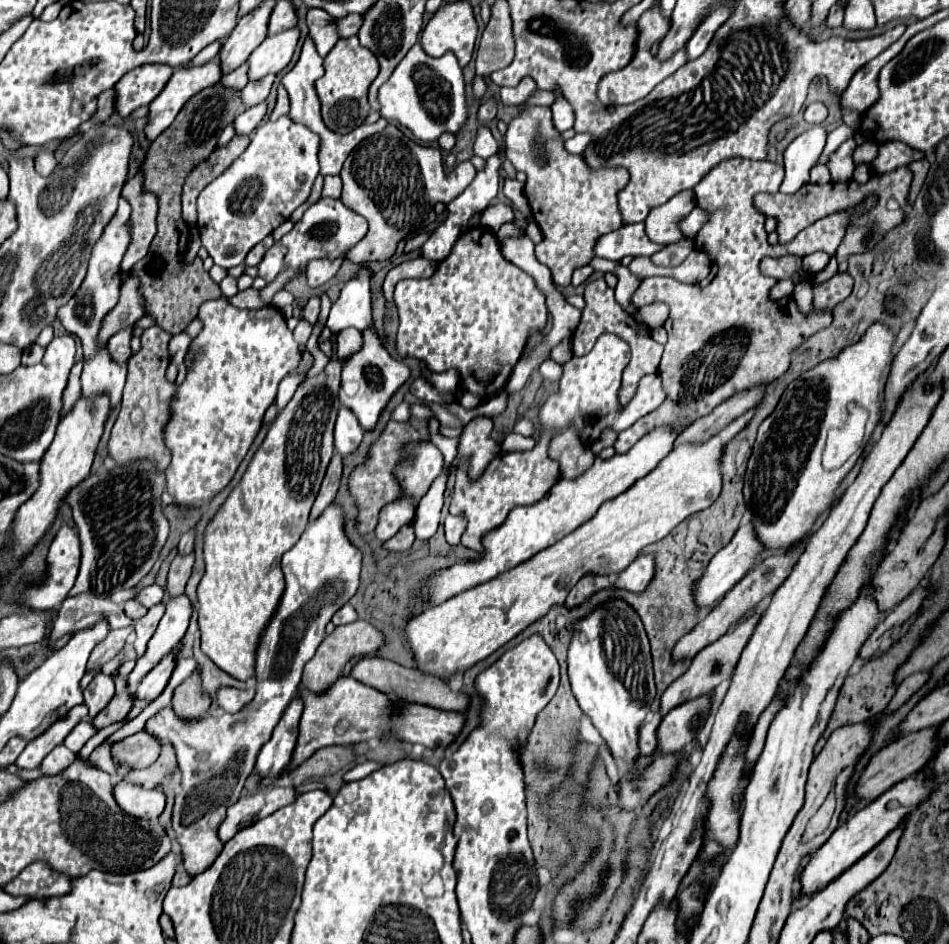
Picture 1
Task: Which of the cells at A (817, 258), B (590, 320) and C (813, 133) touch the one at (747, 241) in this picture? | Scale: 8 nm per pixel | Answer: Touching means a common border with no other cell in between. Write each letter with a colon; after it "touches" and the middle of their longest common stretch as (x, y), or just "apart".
A: touches (816, 251)
B: touches (660, 358)
C: touches (782, 179)

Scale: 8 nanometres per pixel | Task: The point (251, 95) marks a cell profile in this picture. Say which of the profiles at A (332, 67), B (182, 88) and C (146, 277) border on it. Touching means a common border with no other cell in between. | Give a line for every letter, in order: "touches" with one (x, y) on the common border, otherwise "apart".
A: apart
B: apart
C: touches (241, 100)

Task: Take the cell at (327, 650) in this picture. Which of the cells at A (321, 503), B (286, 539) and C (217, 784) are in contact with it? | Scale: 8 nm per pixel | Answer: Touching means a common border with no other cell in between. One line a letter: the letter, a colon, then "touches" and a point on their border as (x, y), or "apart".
A: apart
B: apart
C: touches (311, 658)

